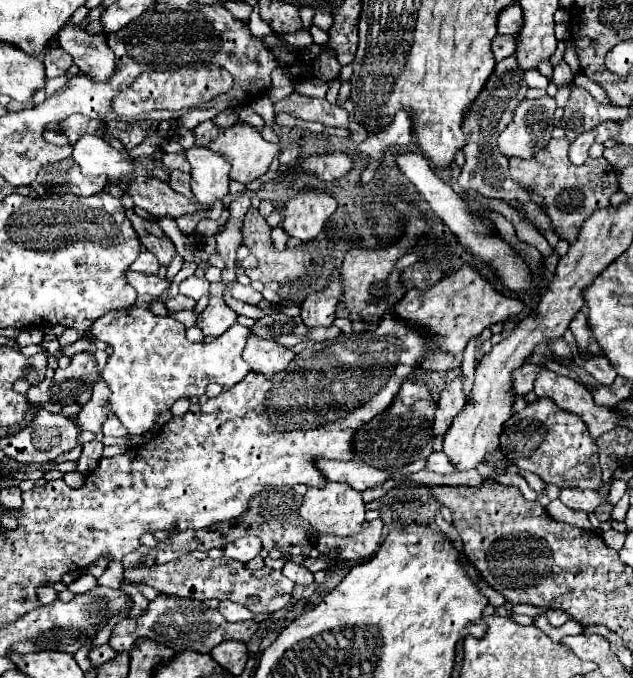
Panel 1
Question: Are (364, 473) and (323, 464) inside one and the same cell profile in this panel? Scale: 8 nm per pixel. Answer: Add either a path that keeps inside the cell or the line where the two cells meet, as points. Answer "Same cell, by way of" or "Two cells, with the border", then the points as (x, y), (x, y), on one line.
Same cell, by way of (343, 468)

